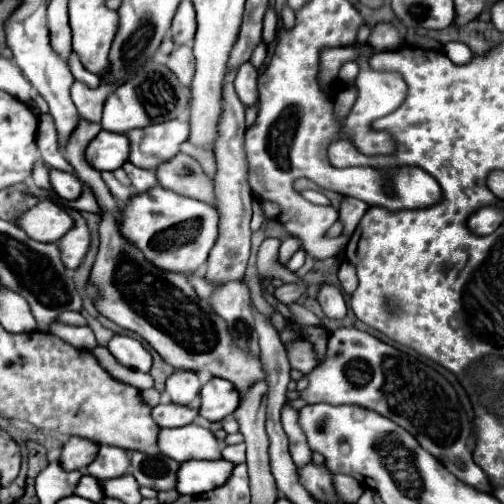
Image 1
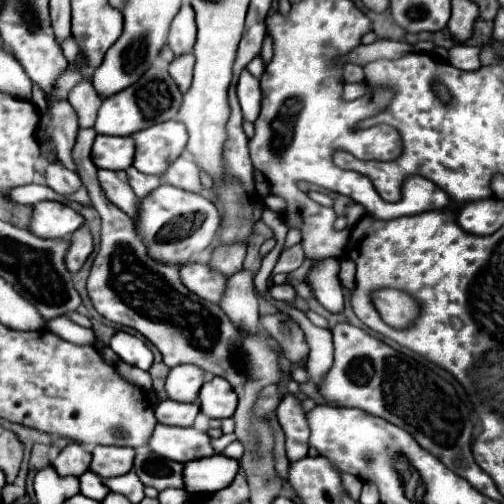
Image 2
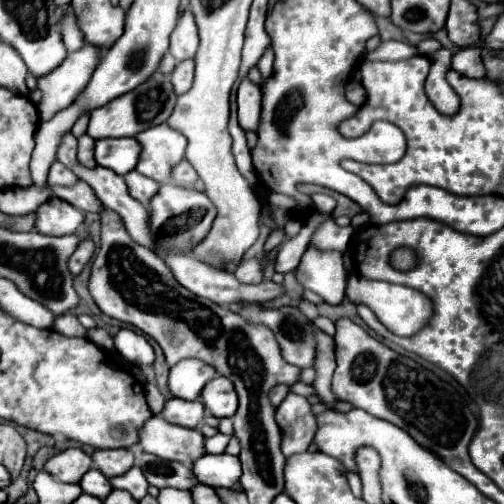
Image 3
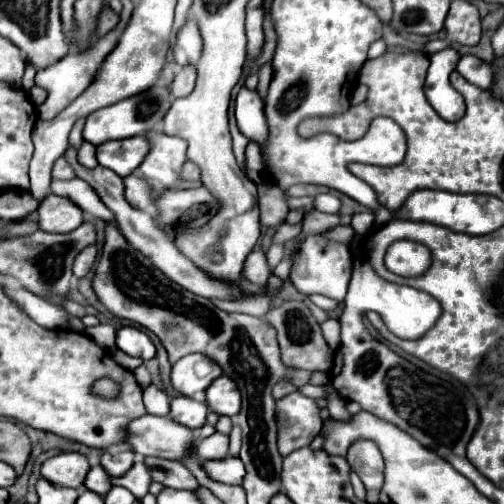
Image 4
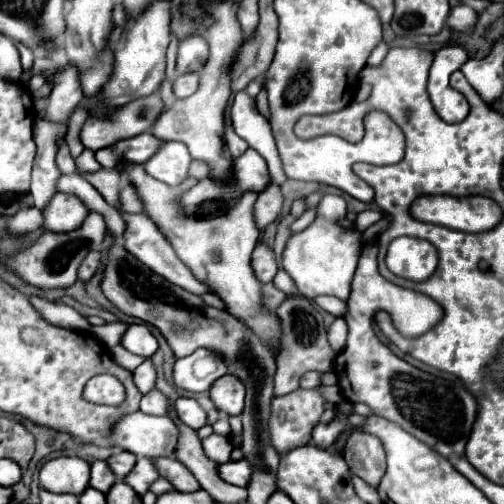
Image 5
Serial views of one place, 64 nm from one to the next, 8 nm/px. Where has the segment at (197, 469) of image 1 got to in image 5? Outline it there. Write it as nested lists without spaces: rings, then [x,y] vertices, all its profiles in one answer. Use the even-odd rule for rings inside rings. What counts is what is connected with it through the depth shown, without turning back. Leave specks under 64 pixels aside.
[[[246,460],[220,464],[218,470],[220,470],[220,476],[222,476],[226,482],[236,484],[236,486],[246,486],[246,484],[250,482],[250,476],[252,476],[252,466],[250,466]]]

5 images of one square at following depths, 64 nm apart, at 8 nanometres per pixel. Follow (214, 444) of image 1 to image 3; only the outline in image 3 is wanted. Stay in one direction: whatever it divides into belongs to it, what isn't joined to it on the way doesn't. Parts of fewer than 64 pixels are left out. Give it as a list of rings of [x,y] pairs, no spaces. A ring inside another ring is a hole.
[[[152,416],[144,422],[138,432],[138,444],[148,454],[188,466],[204,456],[204,436],[198,430],[170,424],[162,416]]]

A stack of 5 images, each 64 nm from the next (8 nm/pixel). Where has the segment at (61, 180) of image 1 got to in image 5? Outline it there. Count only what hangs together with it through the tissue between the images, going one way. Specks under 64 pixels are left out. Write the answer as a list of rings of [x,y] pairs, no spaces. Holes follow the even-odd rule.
[[[58,140],[58,154],[56,154],[56,164],[64,174],[74,174],[76,166],[74,166],[74,158],[68,152],[68,144],[66,140]]]

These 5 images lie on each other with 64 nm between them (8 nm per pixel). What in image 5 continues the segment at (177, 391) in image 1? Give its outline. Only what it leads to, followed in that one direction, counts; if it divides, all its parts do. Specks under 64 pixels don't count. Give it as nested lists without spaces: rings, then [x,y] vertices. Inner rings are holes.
[[[198,348],[174,364],[176,386],[190,392],[210,390],[210,386],[224,374],[228,374],[228,362],[208,348]]]

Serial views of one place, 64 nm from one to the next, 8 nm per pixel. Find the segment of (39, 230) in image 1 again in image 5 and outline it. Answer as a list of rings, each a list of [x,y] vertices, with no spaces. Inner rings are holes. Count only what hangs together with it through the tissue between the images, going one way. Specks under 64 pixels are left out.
[[[58,192],[52,198],[52,204],[48,204],[48,212],[44,214],[44,228],[50,232],[70,232],[80,228],[84,218],[88,216],[86,204],[74,196],[74,194],[64,194]]]

